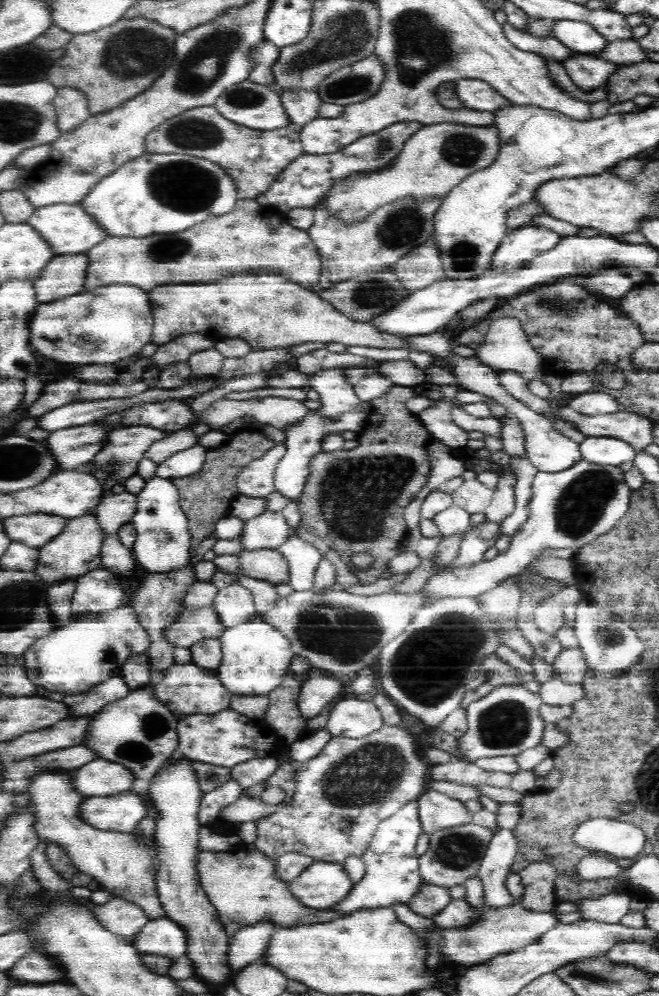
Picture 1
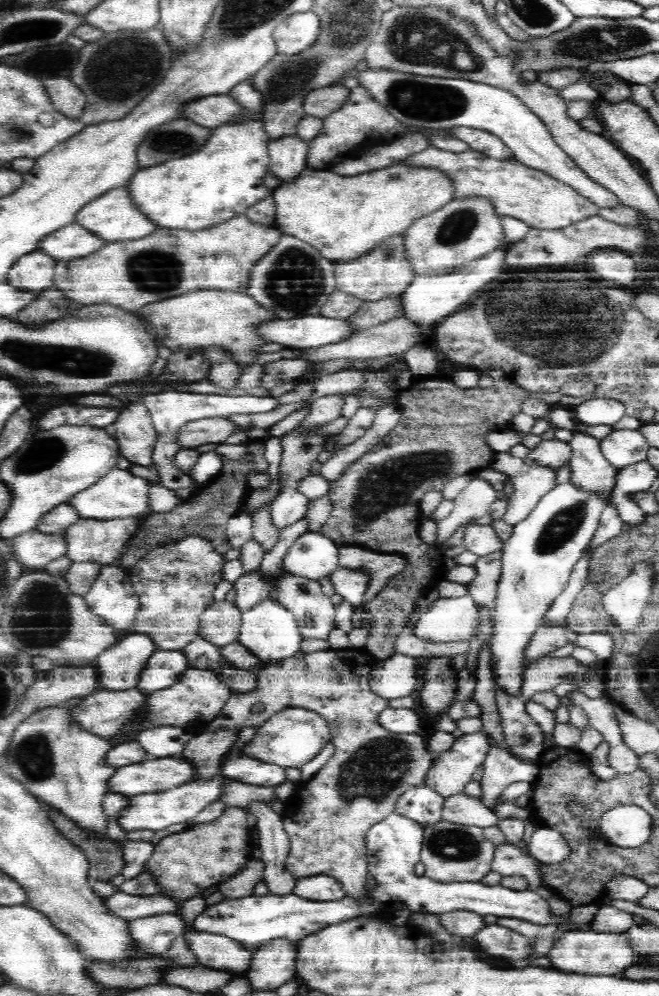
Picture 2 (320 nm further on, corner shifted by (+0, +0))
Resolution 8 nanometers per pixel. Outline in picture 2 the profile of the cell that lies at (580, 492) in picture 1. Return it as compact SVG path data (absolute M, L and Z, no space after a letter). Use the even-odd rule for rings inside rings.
M574 432L569 442L572 454L569 460L571 478L568 482L584 493L596 495L610 503L619 469L606 460L599 442L586 432Z

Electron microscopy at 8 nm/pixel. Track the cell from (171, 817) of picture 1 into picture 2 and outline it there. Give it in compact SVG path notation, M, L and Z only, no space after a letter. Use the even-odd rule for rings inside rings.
M237 729L204 730L188 741L182 759L191 766L191 782L208 782L221 774L223 757L231 748L237 732Z

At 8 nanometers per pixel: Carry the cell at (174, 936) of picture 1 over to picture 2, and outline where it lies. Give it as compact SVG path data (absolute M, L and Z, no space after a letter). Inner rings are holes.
M194 926L184 929L182 935L198 957L199 964L218 970L229 970L246 977L248 969L251 968L253 953L243 944L221 933Z

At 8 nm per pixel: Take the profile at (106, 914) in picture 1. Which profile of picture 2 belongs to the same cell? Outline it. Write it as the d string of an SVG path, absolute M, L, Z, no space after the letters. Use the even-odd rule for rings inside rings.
M160 914L132 920L128 922L127 930L137 948L150 954L164 955L187 927L186 922L176 914Z

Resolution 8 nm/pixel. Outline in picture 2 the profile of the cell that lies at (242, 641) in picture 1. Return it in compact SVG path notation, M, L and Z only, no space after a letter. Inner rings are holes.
M270 598L241 613L238 643L254 654L255 660L262 666L294 656L300 651L302 640L296 617L278 600Z

